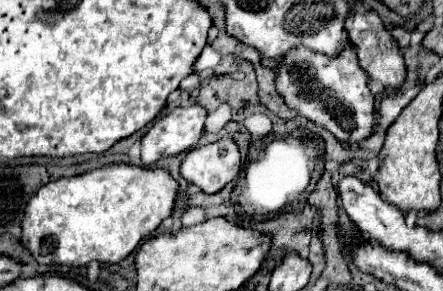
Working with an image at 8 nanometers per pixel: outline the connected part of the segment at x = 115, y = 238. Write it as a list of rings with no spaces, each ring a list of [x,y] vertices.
[[[108,164],[92,172],[42,186],[26,206],[22,244],[40,264],[86,266],[92,260],[116,264],[138,248],[164,218],[172,216],[178,182],[166,168]]]

